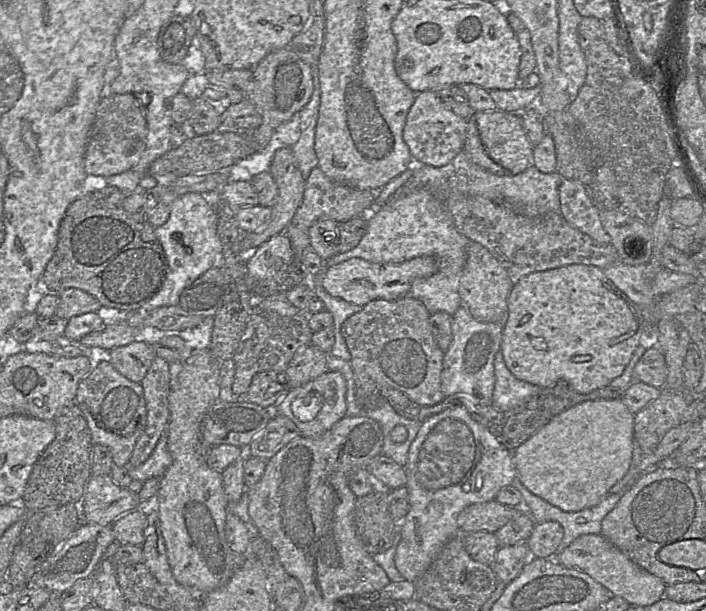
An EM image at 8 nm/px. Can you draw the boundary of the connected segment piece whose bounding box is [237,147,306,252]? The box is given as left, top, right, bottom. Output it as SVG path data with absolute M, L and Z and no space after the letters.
M284 147L275 151L269 172L274 178L278 188L278 195L276 202L272 207L271 218L262 228L244 233L244 237L241 240L237 240L237 249L240 252L253 251L272 236L286 232L286 227L291 222L297 209L302 203L306 180L303 178L296 164L291 147Z

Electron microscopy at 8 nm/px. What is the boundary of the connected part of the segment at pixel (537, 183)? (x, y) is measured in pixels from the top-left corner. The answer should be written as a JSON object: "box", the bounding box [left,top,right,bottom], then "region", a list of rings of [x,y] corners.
{"box":[310,150,564,361],"region":[[[463,150],[445,166],[432,167],[414,161],[410,168],[413,171],[411,179],[386,204],[377,208],[360,243],[348,252],[325,259],[321,270],[310,280],[315,295],[324,302],[325,310],[333,315],[335,341],[329,354],[343,360],[350,361],[351,354],[342,335],[342,325],[363,307],[333,297],[324,289],[322,279],[328,267],[351,258],[362,258],[372,263],[402,263],[416,257],[434,256],[438,260],[437,272],[414,280],[407,296],[421,301],[431,314],[446,312],[452,316],[462,306],[459,281],[466,263],[466,246],[471,240],[457,231],[444,205],[446,198],[454,194],[481,196],[529,218],[560,213],[558,189],[564,178],[556,171],[542,173],[533,165],[516,175],[499,176],[474,164]]]}

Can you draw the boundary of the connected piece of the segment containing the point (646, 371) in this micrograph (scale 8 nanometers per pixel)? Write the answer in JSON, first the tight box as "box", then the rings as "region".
{"box":[633,345,667,388],"region":[[[649,345],[633,370],[633,379],[648,385],[664,388],[667,378],[665,357],[657,345]]]}

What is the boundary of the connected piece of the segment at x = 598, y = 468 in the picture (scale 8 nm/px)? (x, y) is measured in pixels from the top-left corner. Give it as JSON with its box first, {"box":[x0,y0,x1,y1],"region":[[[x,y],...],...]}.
{"box":[512,399,634,512],"region":[[[621,399],[581,402],[554,416],[512,452],[517,477],[534,495],[565,512],[599,504],[629,470],[634,414]]]}

